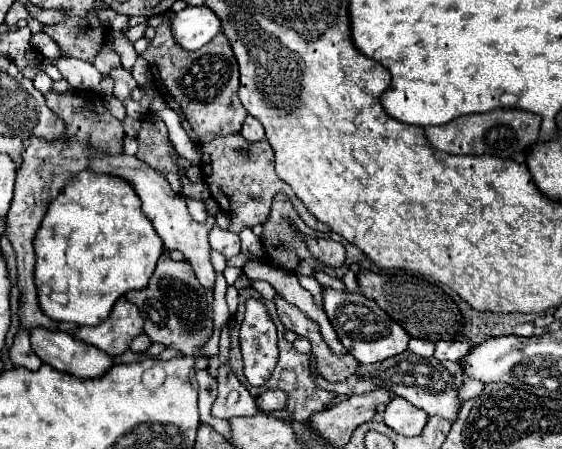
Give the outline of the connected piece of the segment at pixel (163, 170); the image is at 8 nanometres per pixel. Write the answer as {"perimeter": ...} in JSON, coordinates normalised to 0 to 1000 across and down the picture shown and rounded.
{"perimeter":[[[265,256],[265,269],[254,274],[244,314],[247,314],[244,354],[262,363],[269,376],[279,376],[286,390],[294,390],[304,421],[311,430],[322,430],[322,403],[315,390],[315,372],[304,354],[308,323],[297,305],[294,274],[283,269],[276,256]]]}

